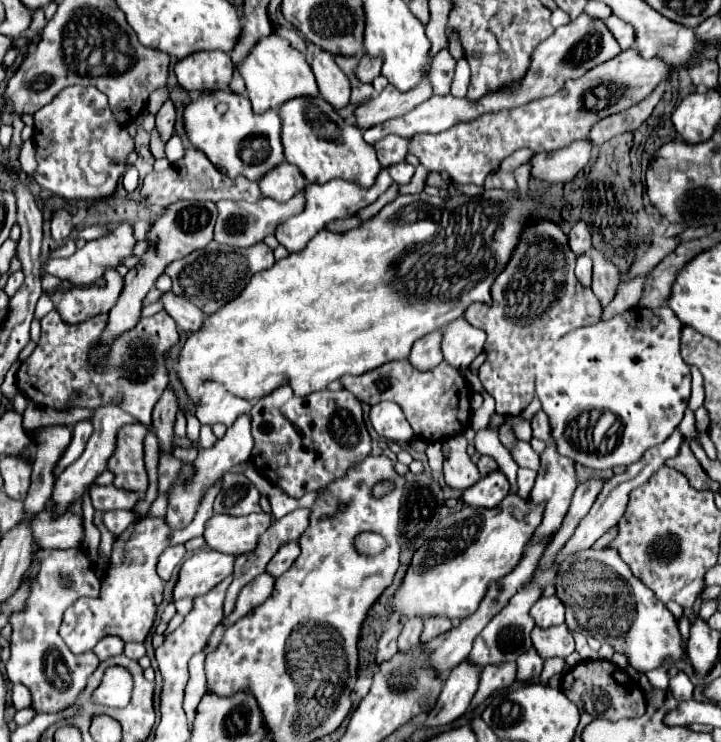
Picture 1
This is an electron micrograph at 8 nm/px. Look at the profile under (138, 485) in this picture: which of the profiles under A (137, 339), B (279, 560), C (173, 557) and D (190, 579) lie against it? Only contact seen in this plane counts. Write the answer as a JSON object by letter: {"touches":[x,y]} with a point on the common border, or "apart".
{"A":{"touches":[141,423]},"B":"apart","C":"apart","D":"apart"}

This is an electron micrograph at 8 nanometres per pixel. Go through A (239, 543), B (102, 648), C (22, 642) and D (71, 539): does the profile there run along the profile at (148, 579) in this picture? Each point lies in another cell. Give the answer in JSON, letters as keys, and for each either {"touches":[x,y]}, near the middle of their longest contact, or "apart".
{"A":{"touches":[204,524]},"B":{"touches":[107,636]},"C":{"touches":[63,616]},"D":"apart"}

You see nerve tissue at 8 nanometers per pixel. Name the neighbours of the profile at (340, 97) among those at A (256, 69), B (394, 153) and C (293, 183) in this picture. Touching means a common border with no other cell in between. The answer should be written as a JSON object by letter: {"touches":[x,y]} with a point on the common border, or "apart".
{"A":{"touches":[314,77]},"B":"apart","C":"apart"}

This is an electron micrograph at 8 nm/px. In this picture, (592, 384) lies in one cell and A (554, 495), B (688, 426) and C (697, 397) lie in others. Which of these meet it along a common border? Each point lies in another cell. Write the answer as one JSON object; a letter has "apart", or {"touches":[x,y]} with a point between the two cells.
{"A":{"touches":[563,454]},"B":{"touches":[682,418]},"C":{"touches":[691,386]}}

